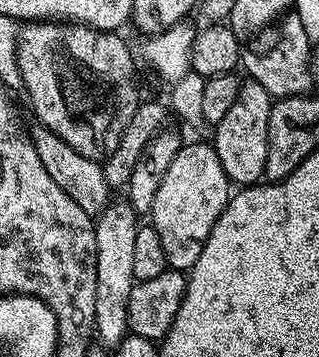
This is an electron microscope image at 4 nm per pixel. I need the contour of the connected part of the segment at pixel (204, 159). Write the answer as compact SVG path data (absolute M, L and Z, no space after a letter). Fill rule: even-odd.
M186 142L179 153L175 153L175 161L171 161L159 185L159 193L155 193L151 212L151 225L159 233L163 253L167 253L172 270L188 273L195 261L199 261L199 253L203 253L203 245L207 237L211 237L219 213L228 205L230 194L229 178L223 173L223 165L219 165L212 142Z

